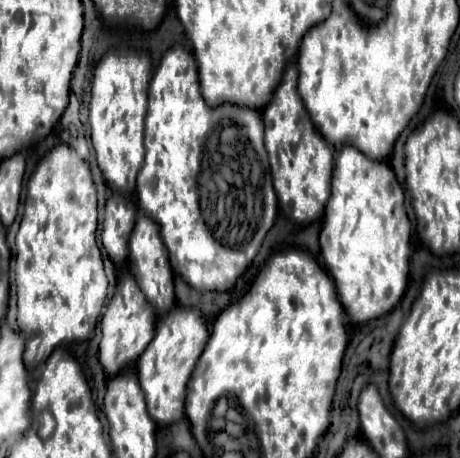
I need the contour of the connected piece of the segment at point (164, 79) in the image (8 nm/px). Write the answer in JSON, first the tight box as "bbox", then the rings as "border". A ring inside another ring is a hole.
{"bbox":[136,44,278,292],"border":[[[176,44],[164,54],[148,90],[144,148],[146,158],[136,180],[138,206],[160,226],[160,236],[168,248],[172,268],[190,288],[200,292],[230,292],[254,262],[278,212],[272,174],[268,174],[262,116],[256,110],[234,104],[210,108],[200,96],[194,56]]]}

